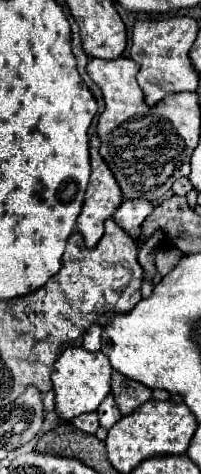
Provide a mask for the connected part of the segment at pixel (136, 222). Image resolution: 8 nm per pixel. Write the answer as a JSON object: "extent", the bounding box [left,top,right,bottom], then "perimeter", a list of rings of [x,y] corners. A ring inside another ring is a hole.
{"extent":[114,199,154,233],"perimeter":[[[124,199],[114,213],[114,219],[124,231],[136,233],[152,211],[154,205],[148,199]]]}

